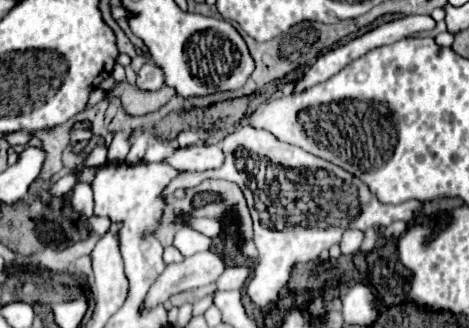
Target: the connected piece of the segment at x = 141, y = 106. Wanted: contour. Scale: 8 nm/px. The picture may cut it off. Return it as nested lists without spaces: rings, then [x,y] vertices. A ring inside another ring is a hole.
[[[126,86],[122,90],[122,108],[130,116],[144,116],[160,110],[174,96],[172,88],[160,88],[156,92],[140,92],[136,86]]]

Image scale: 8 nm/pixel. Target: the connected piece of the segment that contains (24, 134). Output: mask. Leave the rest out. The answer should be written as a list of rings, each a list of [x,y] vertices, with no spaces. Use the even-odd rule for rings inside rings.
[[[18,130],[18,132],[12,132],[12,134],[6,136],[6,140],[12,146],[26,146],[30,138],[32,138],[32,132],[28,132],[28,130]]]

